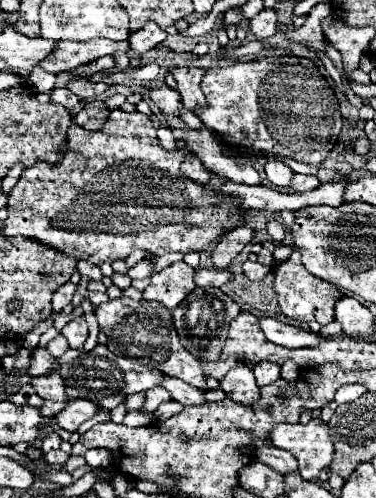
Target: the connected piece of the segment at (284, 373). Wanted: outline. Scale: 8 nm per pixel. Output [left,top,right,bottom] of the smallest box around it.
[281,361,300,383]

